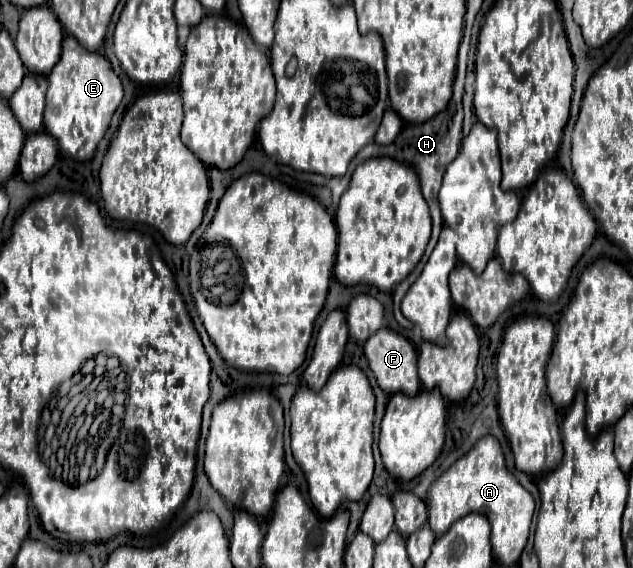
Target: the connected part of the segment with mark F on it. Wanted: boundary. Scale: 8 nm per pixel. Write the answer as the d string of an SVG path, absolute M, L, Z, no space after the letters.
M382 327L378 333L374 333L374 337L370 337L364 343L364 355L384 393L416 395L420 391L420 379L418 379L418 369L416 369L418 353L416 353L414 345L400 333L388 329L388 327Z

